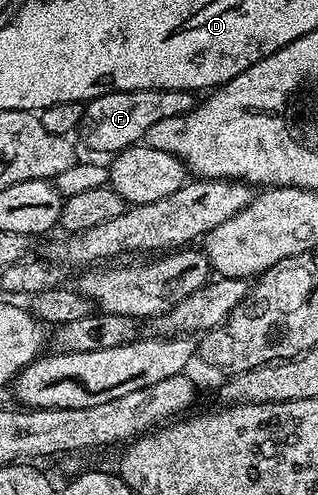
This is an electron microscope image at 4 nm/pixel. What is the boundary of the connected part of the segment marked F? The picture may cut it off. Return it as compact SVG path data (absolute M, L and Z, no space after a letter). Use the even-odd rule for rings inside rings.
M127 90L126 92L108 92L99 98L88 101L84 105L85 116L81 119L80 135L85 135L85 140L97 152L116 154L133 145L140 145L155 126L155 122L163 122L163 118L175 118L190 112L195 106L194 93L183 90Z

